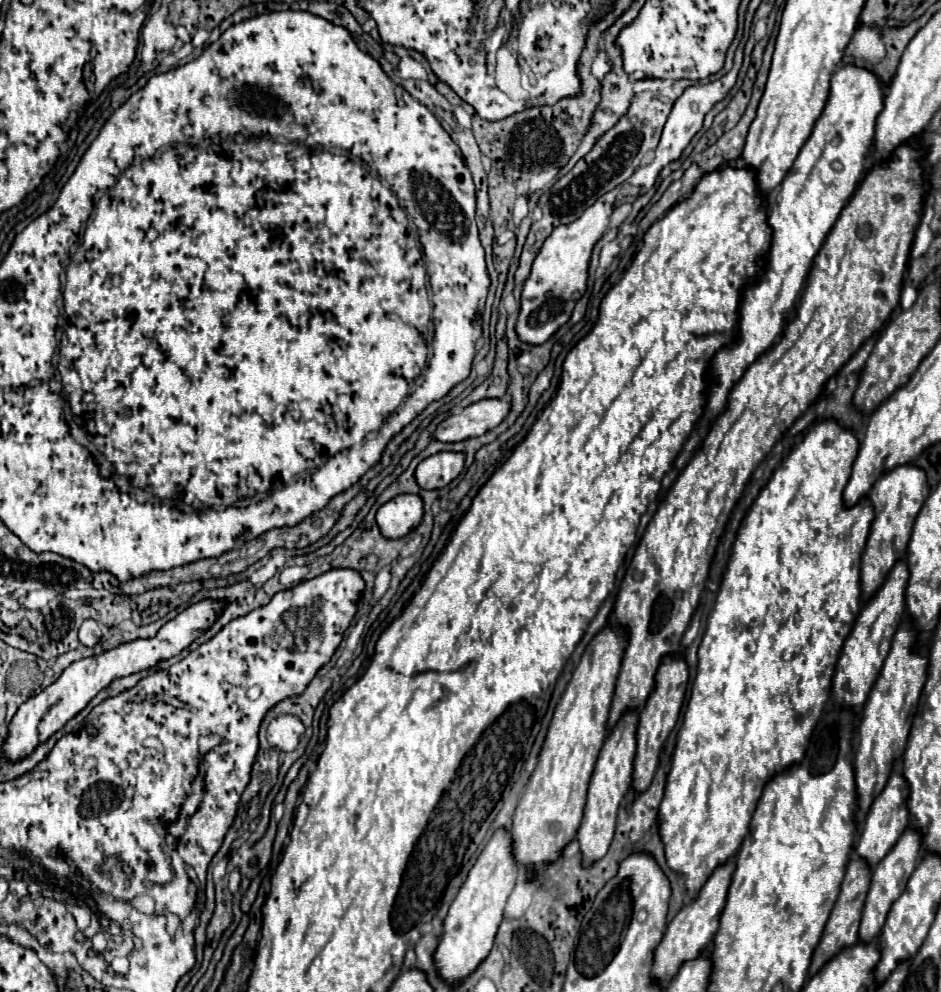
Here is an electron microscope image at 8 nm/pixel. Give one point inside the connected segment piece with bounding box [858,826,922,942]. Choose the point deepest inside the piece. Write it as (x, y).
(889, 879)

